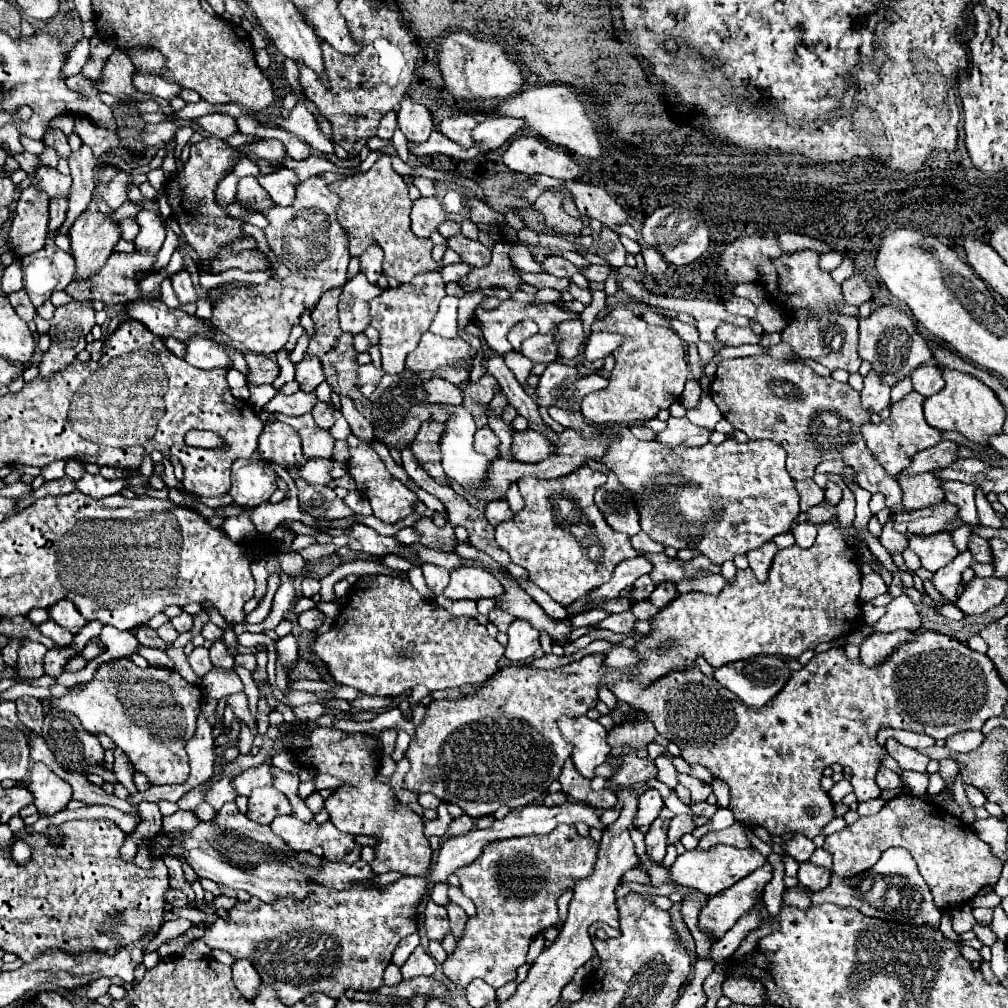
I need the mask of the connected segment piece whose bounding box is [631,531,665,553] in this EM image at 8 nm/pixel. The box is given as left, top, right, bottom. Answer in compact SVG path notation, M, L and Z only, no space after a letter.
M643 531L637 533L635 537L631 537L631 545L633 545L637 551L647 551L647 553L651 553L651 551L663 551L663 549L665 549L661 543L649 539L649 535L643 533Z

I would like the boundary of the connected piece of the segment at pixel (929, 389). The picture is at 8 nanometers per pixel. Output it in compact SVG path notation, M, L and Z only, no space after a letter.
M921 365L919 369L915 369L915 373L911 373L911 381L913 389L923 397L935 395L943 389L943 379L939 369L935 369L935 365Z

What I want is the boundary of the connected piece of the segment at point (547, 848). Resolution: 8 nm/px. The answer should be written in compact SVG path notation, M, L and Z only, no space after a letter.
M559 825L547 835L499 841L487 849L493 855L489 863L479 859L457 869L461 891L475 903L477 915L469 918L455 951L447 955L443 973L459 987L467 987L477 977L495 989L513 981L515 969L525 963L531 939L559 923L557 899L593 873L597 849L599 843L581 837L575 825Z

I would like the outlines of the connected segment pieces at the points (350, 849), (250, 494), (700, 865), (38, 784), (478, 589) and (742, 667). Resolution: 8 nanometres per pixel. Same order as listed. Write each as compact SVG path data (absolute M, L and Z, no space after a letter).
M295 815L275 817L271 821L271 831L279 835L293 851L311 851L315 845L321 845L327 861L345 861L353 863L359 859L361 845L355 843L353 835L337 831L331 821L317 825L315 821L303 823Z
M259 457L233 461L229 495L239 507L257 507L277 489L275 471Z
M717 845L709 851L685 851L683 855L679 855L675 859L675 863L671 865L671 877L673 881L677 881L679 885L687 885L687 887L695 887L699 891L703 891L705 895L717 895L723 889L729 889L731 885L735 885L739 879L747 877L749 873L753 873L755 869L759 869L761 865L765 865L765 857L755 849L735 849L731 845Z
M43 763L33 765L27 787L35 797L35 807L47 815L65 809L71 799L71 785Z
M459 567L451 571L451 581L443 591L447 599L473 599L473 601L483 597L491 599L501 593L503 593L501 583L481 567Z
M759 655L747 661L733 661L713 671L713 677L733 691L745 705L761 707L771 697L775 697L791 671L785 667L785 661L775 655Z

